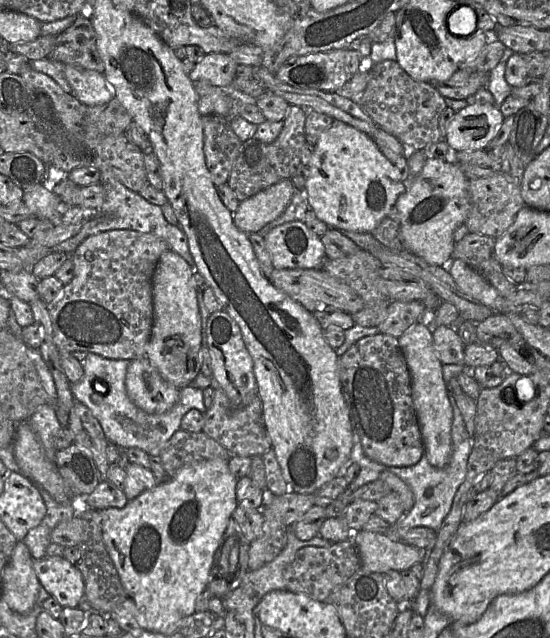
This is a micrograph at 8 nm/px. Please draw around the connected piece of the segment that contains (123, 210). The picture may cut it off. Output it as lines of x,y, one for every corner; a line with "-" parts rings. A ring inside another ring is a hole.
112,172
100,173
99,183
105,190
105,200
98,210
87,211
92,217
100,219
96,226
91,229
91,235
120,229
150,233
165,240
171,250
181,255
193,269
196,269
195,261
189,249
187,235
179,225
170,224
166,220
161,206
148,202
139,193
127,188
115,179

